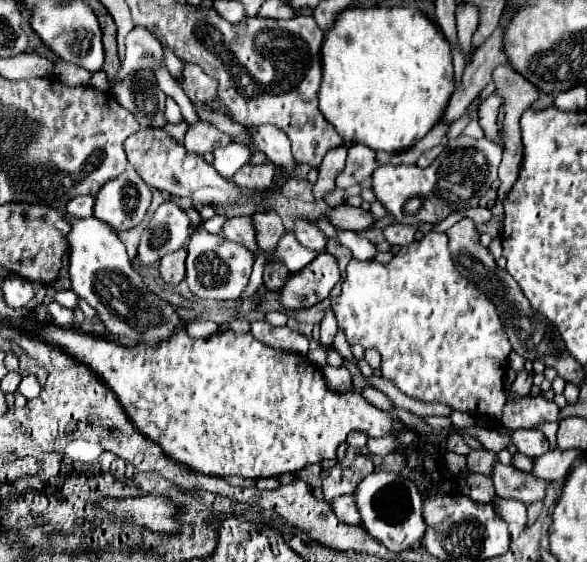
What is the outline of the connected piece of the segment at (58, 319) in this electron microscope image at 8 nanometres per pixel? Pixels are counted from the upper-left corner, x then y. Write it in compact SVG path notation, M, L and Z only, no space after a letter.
M53 301L47 305L47 311L53 317L51 323L55 323L59 327L73 327L73 323L75 323L75 311L73 309L63 309L61 305L57 305L57 301Z

